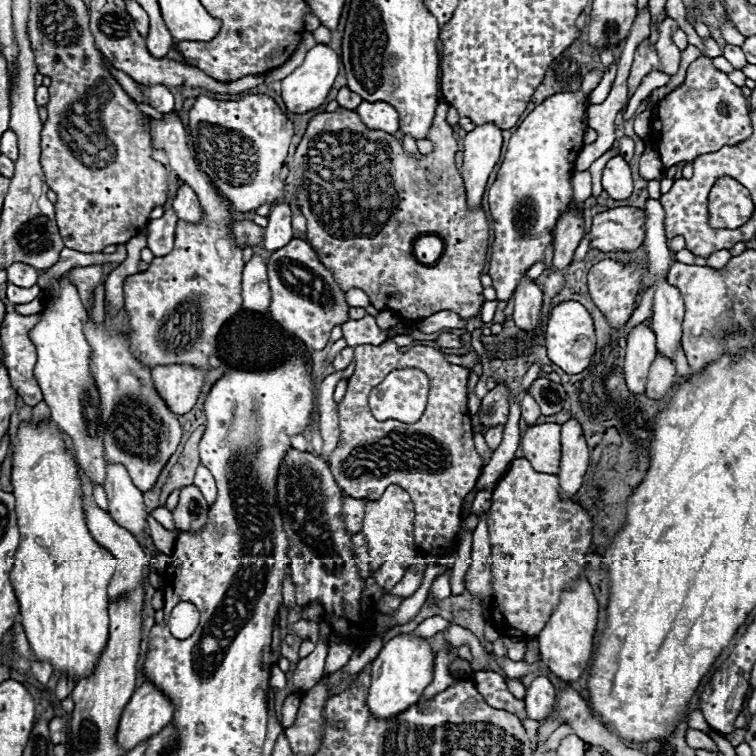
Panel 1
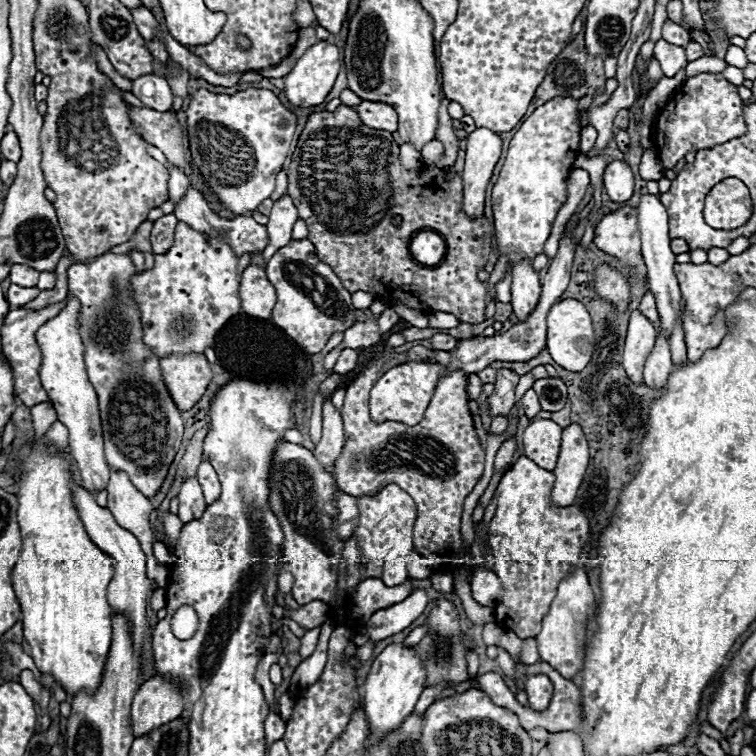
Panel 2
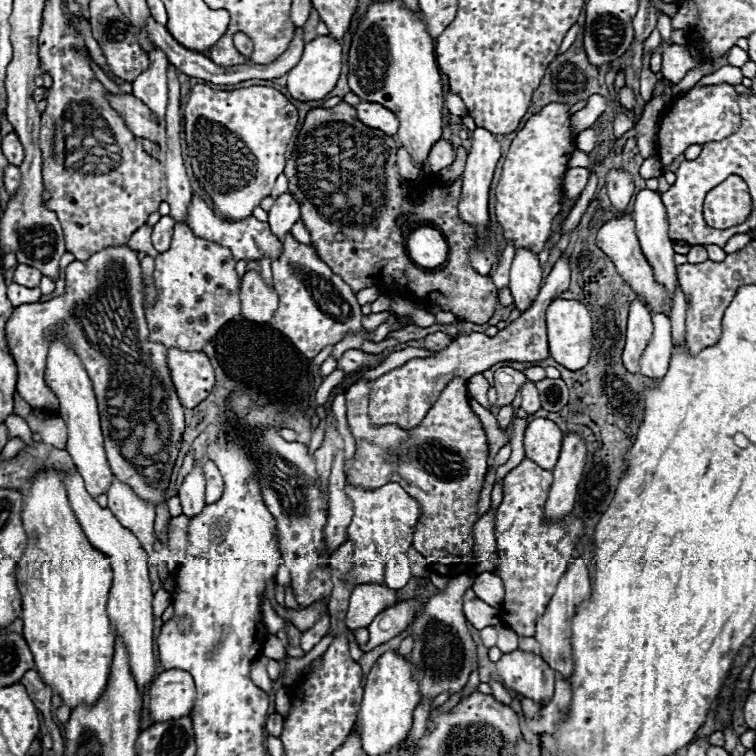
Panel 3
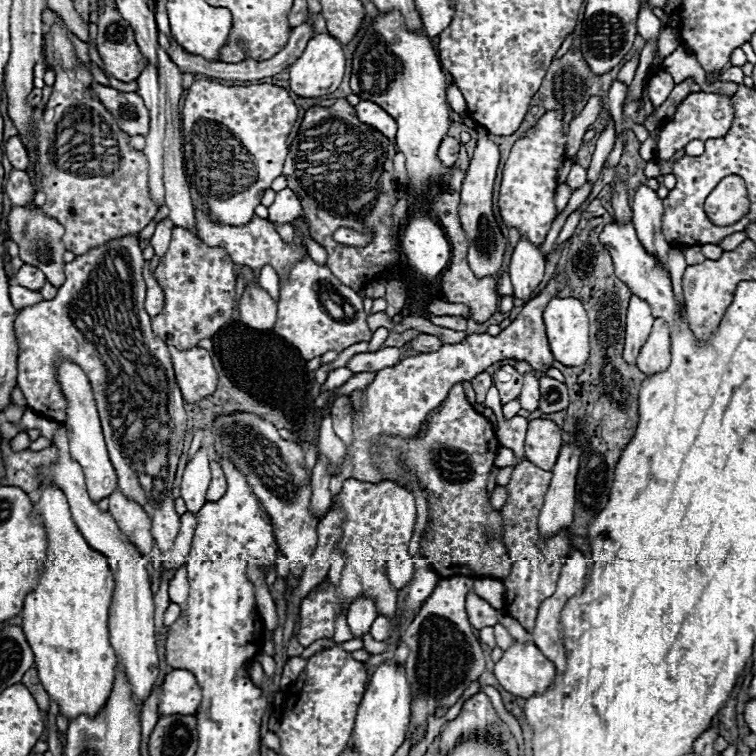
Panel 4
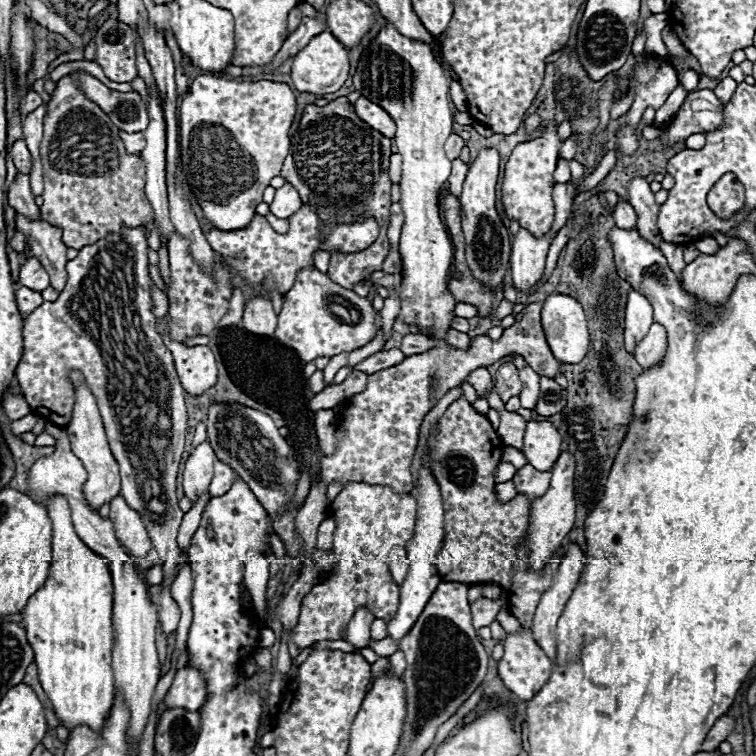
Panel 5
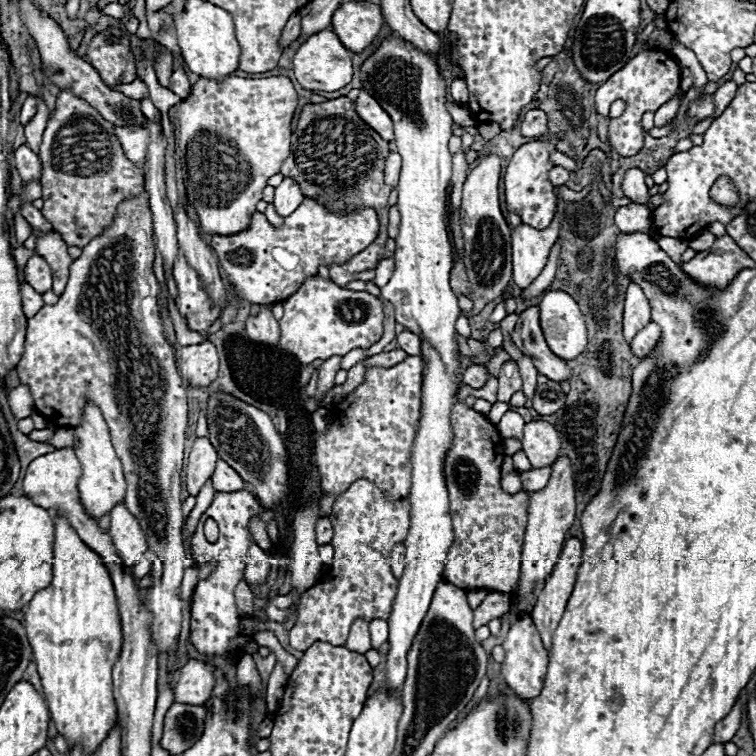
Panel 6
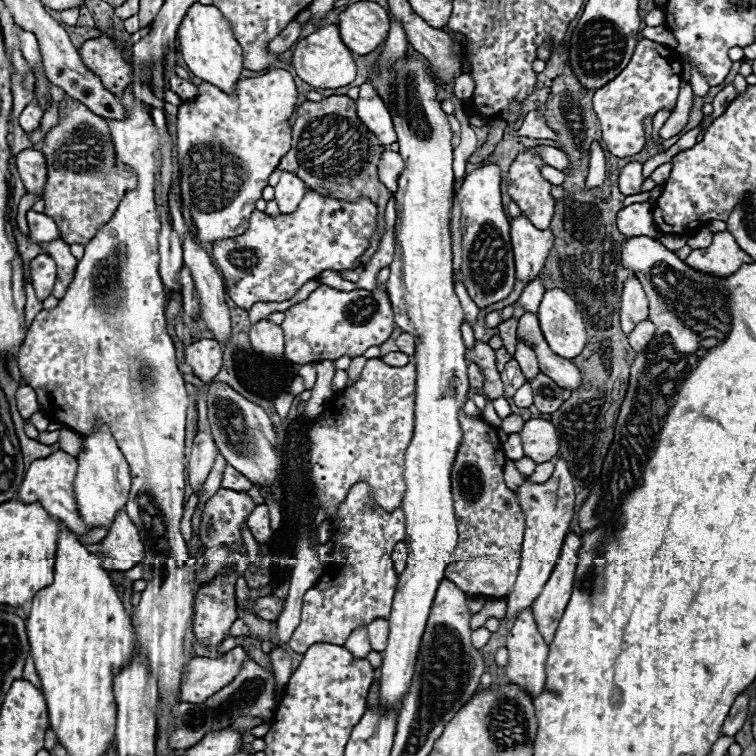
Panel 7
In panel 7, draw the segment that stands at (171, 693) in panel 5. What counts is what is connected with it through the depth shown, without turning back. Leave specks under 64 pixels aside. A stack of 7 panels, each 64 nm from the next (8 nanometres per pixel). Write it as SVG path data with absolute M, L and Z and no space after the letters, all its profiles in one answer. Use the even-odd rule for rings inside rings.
M240 646L224 654L224 658L192 658L182 676L180 700L202 704L220 688L230 684L242 666L242 660L248 658L250 654Z

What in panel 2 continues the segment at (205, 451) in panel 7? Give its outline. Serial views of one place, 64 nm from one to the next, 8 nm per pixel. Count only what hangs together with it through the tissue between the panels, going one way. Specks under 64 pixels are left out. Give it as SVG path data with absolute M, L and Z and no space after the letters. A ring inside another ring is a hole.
M190 478L188 482L184 482L180 486L180 508L178 508L178 518L182 520L182 524L188 524L192 520L200 520L204 510L206 510L206 502L202 496L202 488L198 484L196 478Z

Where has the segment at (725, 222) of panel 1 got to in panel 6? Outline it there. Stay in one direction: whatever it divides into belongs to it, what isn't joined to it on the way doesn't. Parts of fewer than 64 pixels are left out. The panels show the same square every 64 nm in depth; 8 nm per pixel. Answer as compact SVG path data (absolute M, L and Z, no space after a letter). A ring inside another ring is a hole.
M720 176L712 190L710 190L710 198L720 204L720 206L726 206L726 208L732 208L738 204L740 200L740 194L738 194L738 188L734 186L734 182L728 178L728 176Z

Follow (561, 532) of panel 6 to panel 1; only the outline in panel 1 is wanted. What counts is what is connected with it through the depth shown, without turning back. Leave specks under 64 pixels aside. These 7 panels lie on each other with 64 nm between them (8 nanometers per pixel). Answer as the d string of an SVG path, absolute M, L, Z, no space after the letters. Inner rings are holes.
M570 418L562 424L562 462L560 462L560 496L570 498L582 486L588 468L588 446L580 424Z

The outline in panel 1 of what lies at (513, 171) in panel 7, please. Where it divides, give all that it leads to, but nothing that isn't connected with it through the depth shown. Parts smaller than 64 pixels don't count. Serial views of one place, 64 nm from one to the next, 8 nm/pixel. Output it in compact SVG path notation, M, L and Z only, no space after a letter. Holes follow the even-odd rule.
M590 70L580 84L580 90L576 92L558 92L546 98L542 104L538 104L518 126L518 130L512 134L508 142L508 150L504 154L502 166L496 174L494 184L488 190L488 204L490 214L494 220L494 242L492 242L492 258L490 258L490 270L488 274L494 280L496 296L498 300L508 300L518 286L520 278L534 266L536 262L544 260L544 252L554 240L554 226L562 214L562 210L568 208L568 202L572 200L572 168L574 160L580 154L584 146L584 132L586 132L586 100L590 92L600 84L602 72Z

